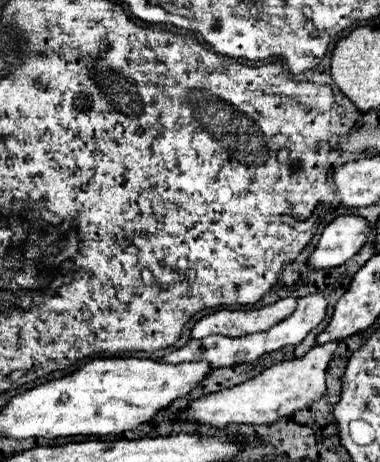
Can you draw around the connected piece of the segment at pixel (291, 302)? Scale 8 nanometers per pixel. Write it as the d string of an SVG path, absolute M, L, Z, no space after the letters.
M281 298L275 304L253 308L253 310L217 310L213 314L203 316L191 330L193 338L205 338L211 334L221 336L247 336L253 332L263 332L289 314L293 314L297 308L297 298Z

